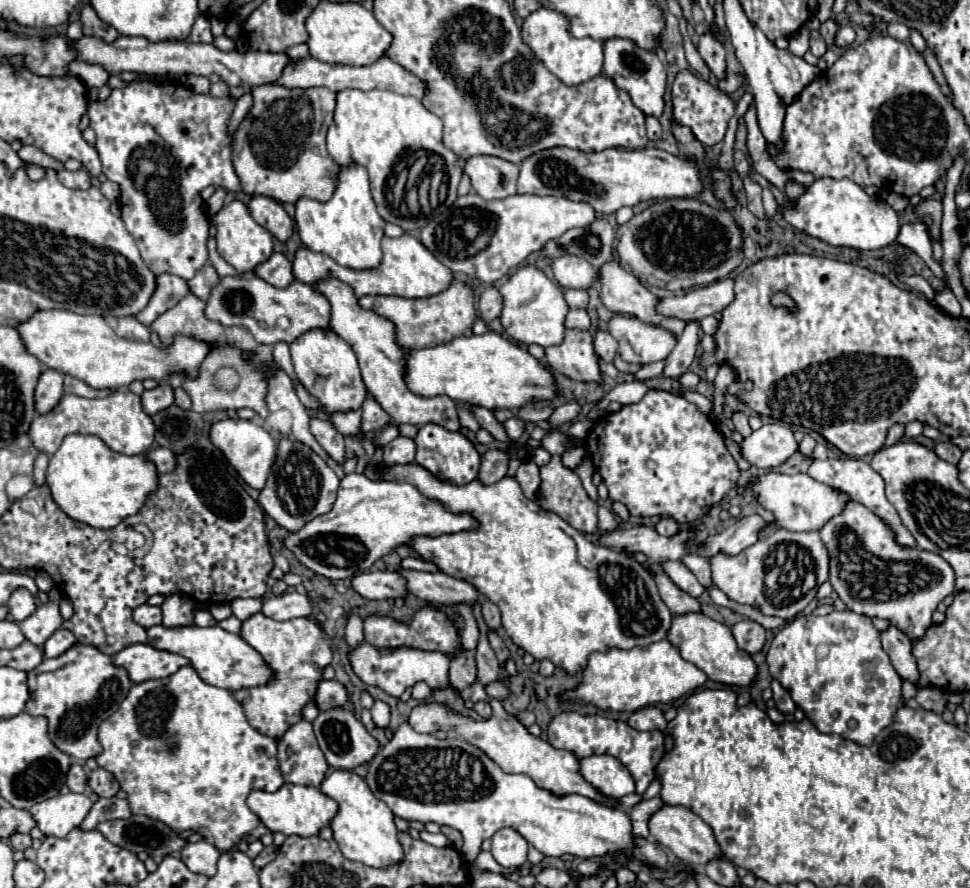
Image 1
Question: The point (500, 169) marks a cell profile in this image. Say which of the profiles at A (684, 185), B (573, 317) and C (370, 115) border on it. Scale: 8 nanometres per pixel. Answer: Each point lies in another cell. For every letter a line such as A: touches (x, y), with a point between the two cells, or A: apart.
A: touches (517, 178)
B: apart
C: touches (461, 167)

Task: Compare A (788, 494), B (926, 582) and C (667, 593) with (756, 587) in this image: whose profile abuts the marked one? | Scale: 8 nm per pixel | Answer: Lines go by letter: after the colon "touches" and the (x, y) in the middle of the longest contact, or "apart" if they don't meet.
A: touches (798, 531)
B: touches (827, 555)
C: apart

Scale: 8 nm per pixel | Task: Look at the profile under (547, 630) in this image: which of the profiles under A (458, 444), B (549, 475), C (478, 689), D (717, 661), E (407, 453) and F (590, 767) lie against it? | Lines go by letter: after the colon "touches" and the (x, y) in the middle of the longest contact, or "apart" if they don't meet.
A: touches (440, 478)
B: touches (559, 516)
C: apart
D: touches (669, 627)
E: touches (398, 463)
F: apart

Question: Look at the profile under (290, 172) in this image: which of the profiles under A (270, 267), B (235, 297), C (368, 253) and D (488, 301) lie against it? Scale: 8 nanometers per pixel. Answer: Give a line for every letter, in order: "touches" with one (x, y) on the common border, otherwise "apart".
A: apart
B: apart
C: touches (318, 199)
D: apart

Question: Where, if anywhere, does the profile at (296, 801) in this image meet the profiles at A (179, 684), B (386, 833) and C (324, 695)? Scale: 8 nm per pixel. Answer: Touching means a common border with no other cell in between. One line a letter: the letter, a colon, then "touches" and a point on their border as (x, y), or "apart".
A: touches (264, 791)
B: touches (334, 801)
C: apart

